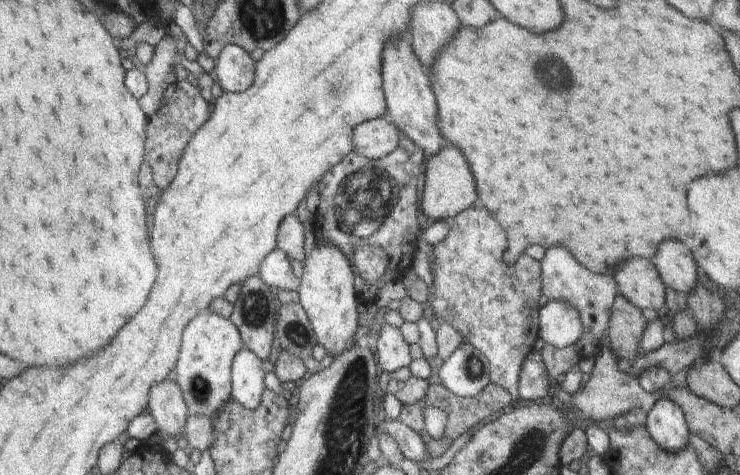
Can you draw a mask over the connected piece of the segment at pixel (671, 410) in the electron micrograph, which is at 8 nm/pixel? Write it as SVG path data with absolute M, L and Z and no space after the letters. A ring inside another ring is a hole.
M660 400L647 413L649 436L662 451L676 455L689 446L687 421L682 410L670 400Z

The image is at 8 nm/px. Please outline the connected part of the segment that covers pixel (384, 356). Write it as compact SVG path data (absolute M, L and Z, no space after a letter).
M387 323L382 326L380 338L376 343L377 366L380 372L393 373L403 367L408 367L411 355L408 342L398 328Z

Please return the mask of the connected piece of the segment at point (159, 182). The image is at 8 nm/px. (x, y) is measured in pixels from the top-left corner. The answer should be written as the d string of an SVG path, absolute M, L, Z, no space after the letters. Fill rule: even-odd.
M187 80L175 81L164 90L161 106L147 120L146 161L152 168L152 176L158 188L166 188L176 176L178 162L188 147L192 136L208 121L211 116L210 106Z

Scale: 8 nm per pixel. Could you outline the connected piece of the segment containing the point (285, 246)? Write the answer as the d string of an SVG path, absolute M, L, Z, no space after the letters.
M296 214L286 216L277 233L277 248L287 258L302 263L305 258L305 228Z

